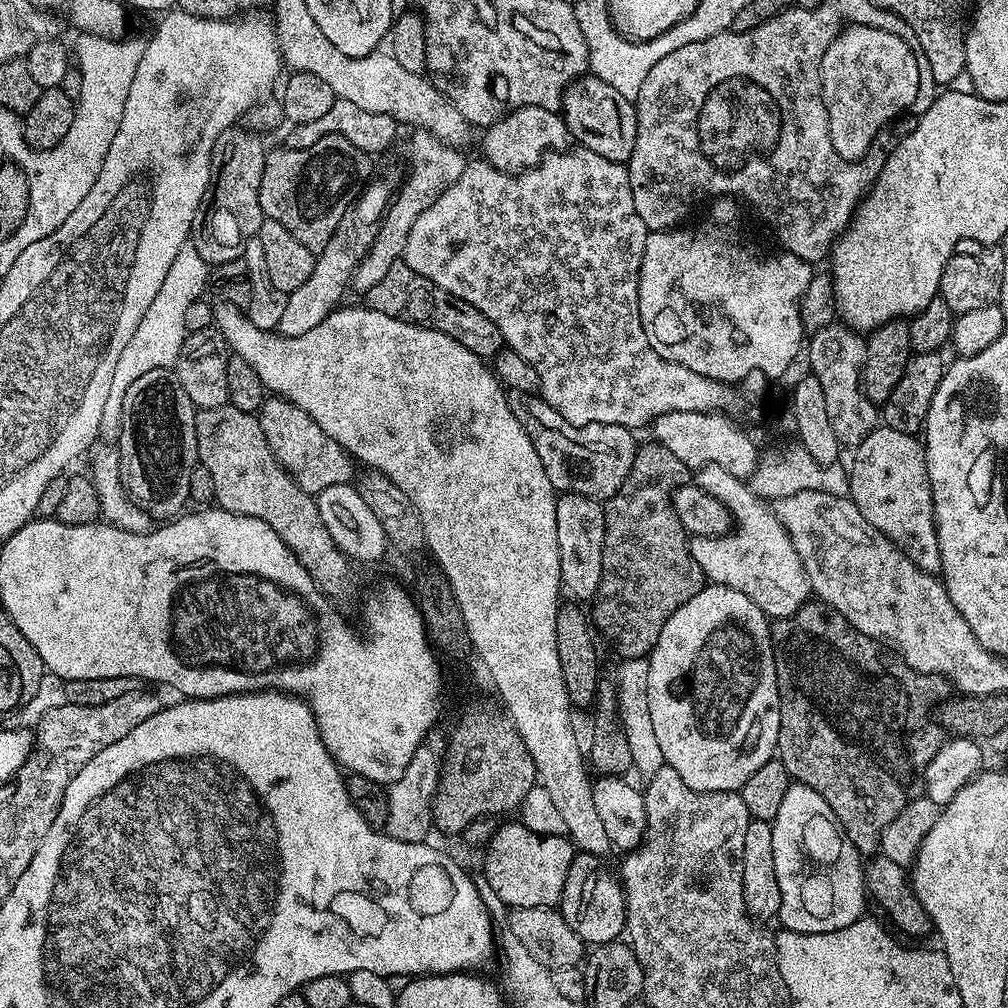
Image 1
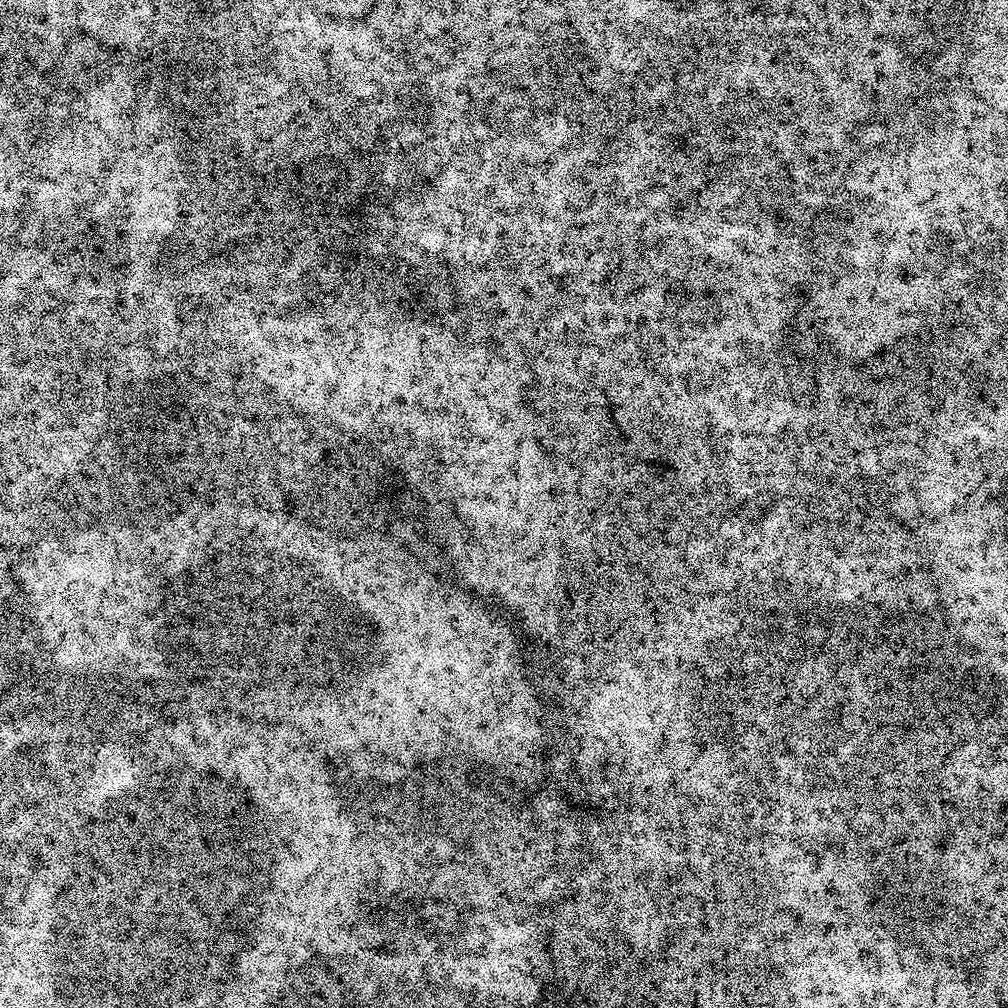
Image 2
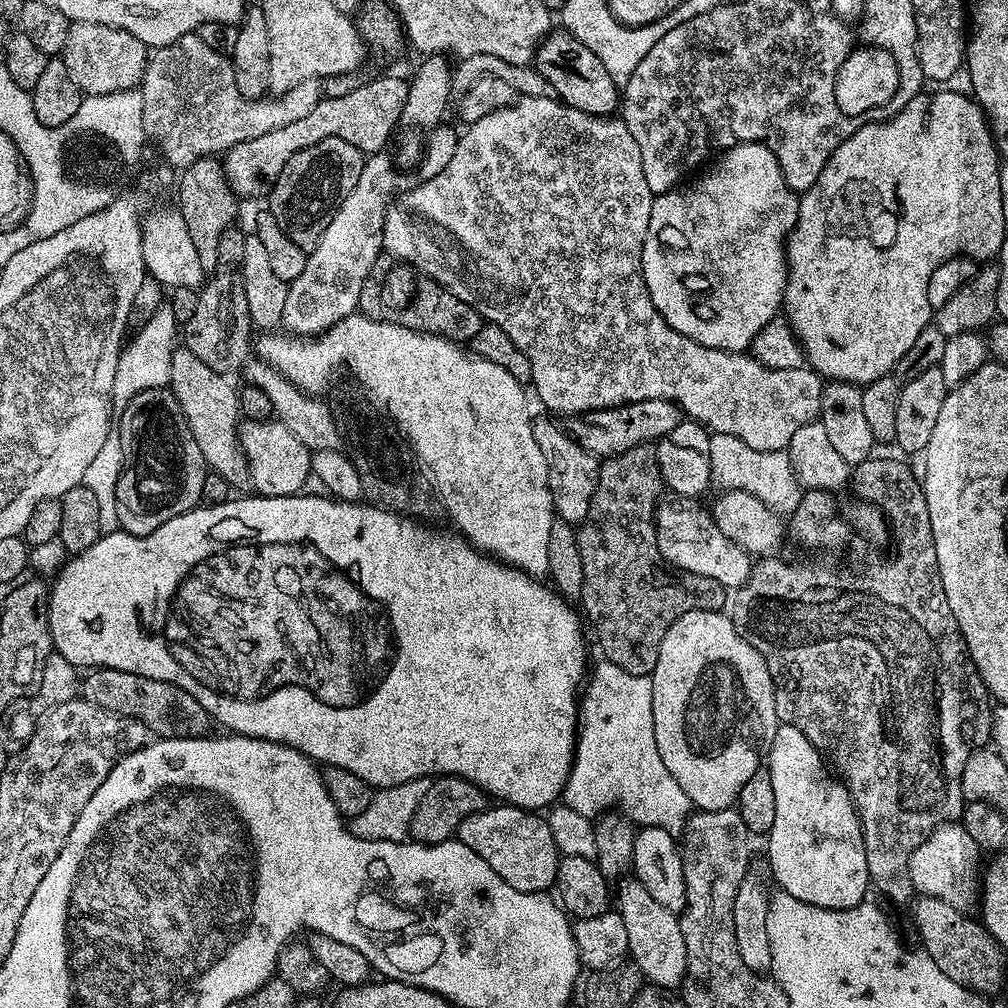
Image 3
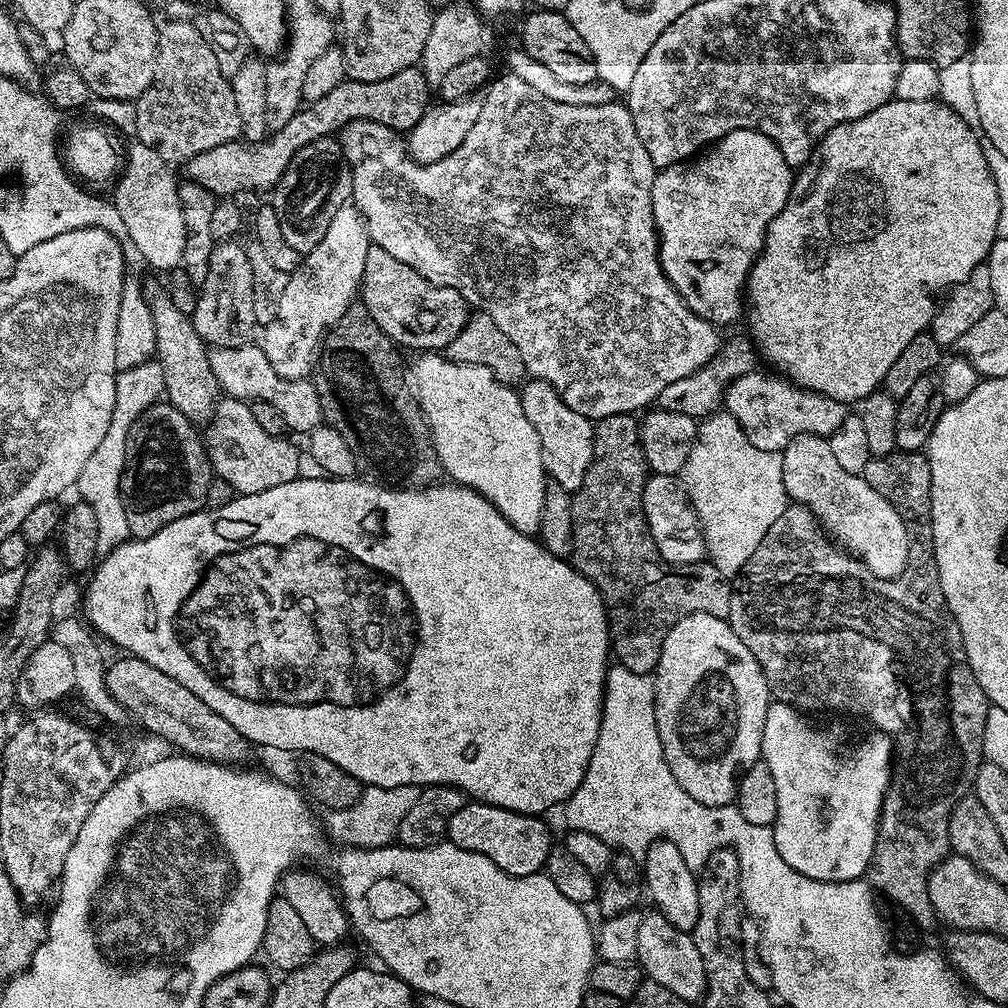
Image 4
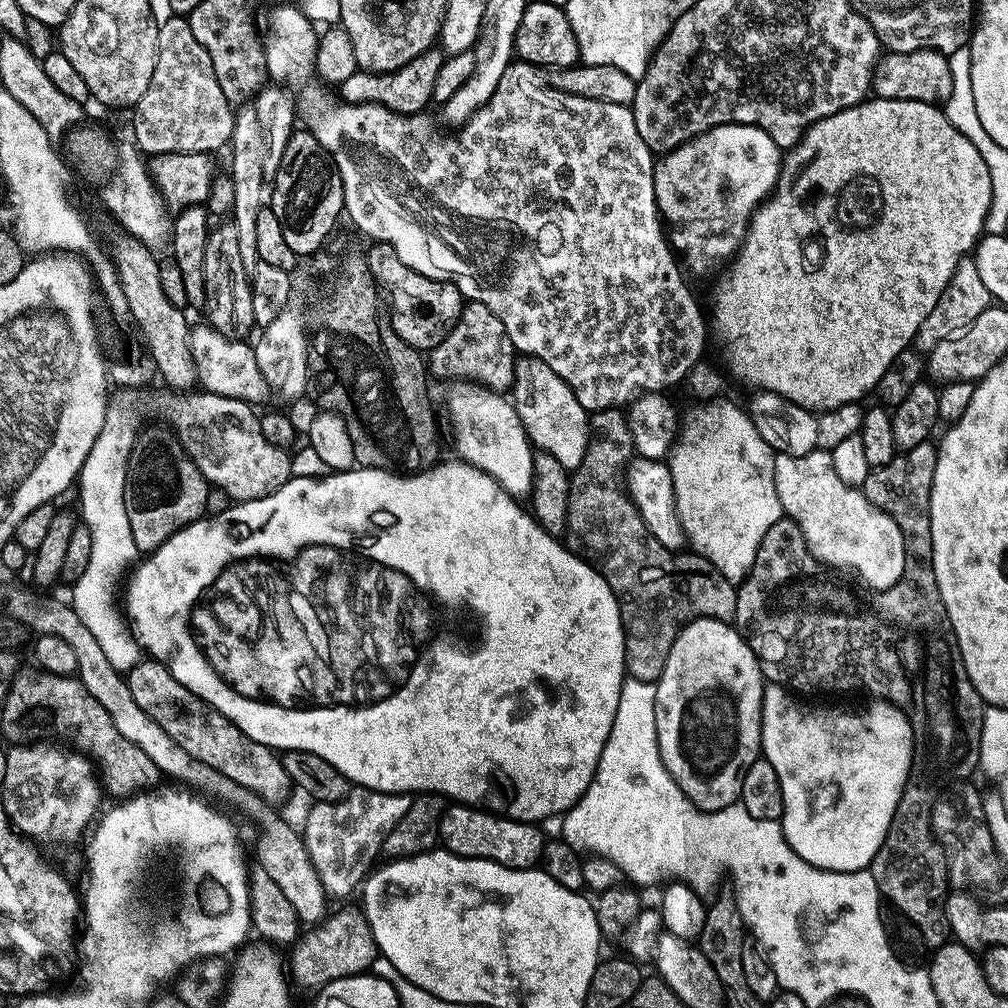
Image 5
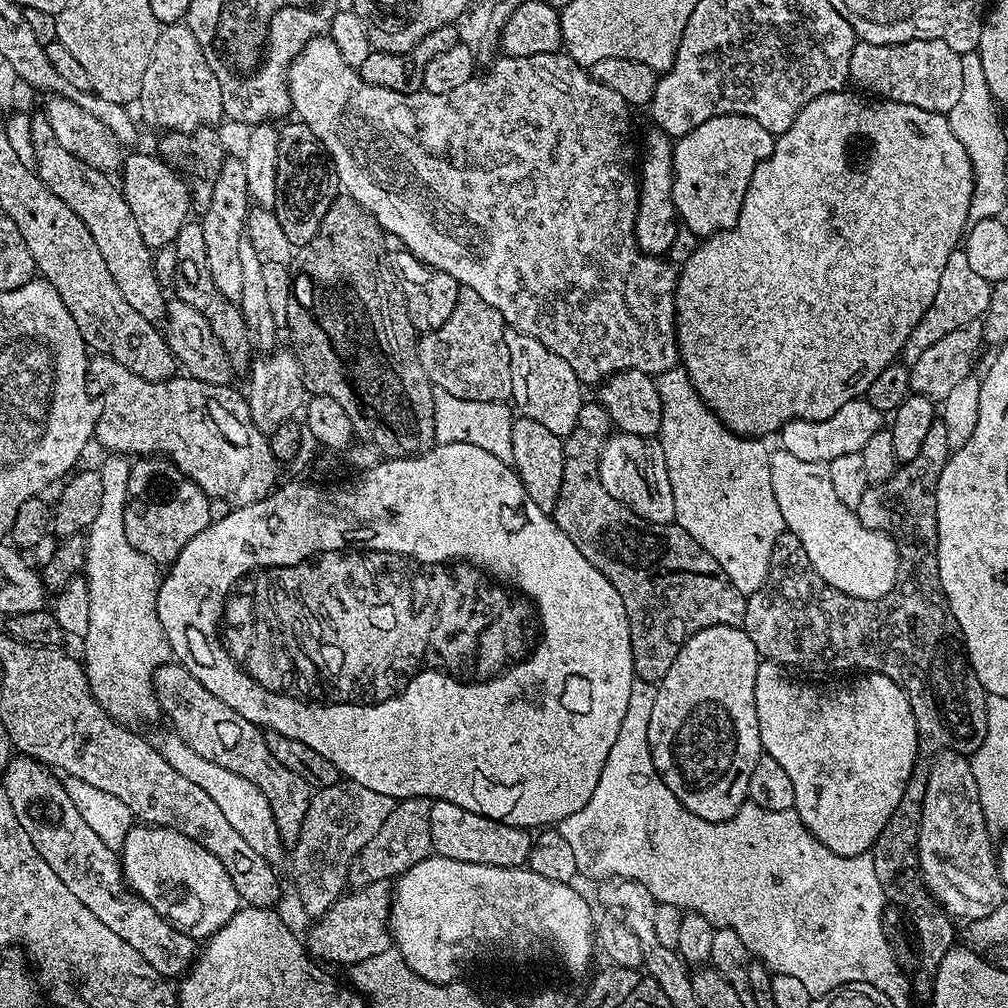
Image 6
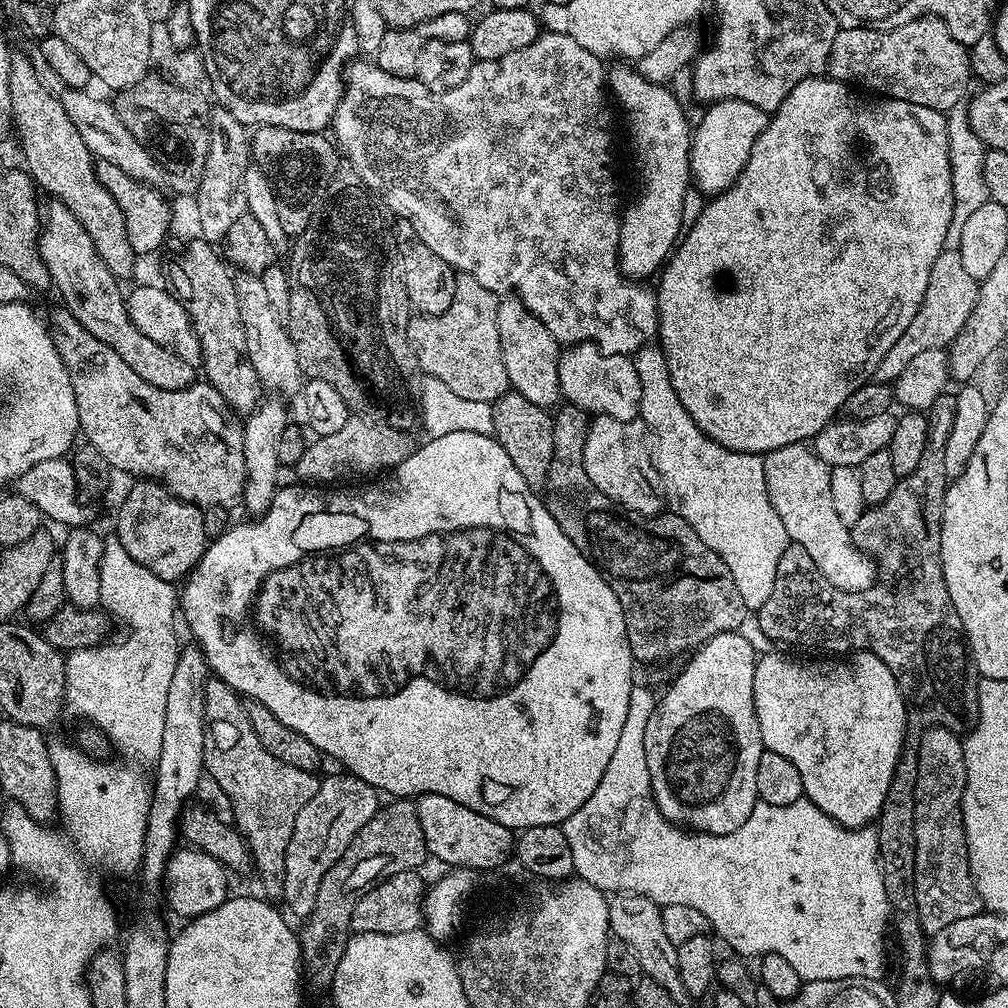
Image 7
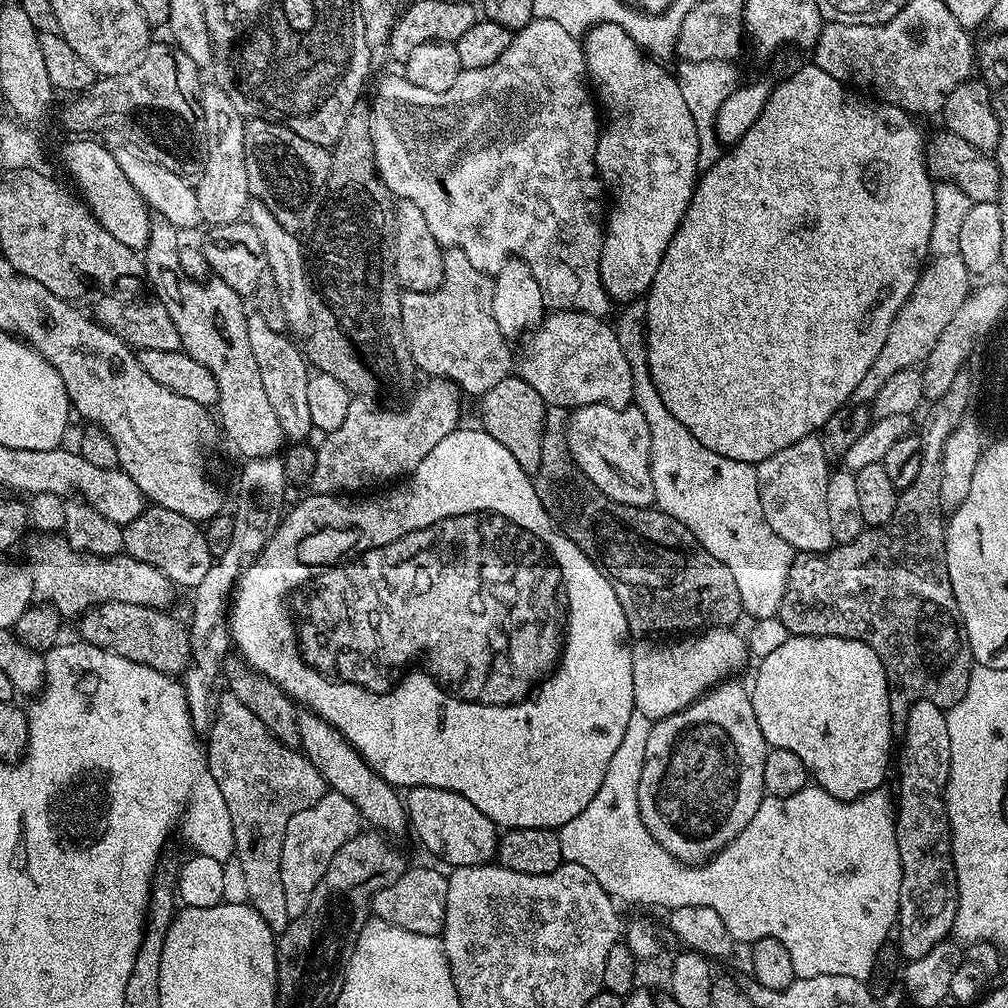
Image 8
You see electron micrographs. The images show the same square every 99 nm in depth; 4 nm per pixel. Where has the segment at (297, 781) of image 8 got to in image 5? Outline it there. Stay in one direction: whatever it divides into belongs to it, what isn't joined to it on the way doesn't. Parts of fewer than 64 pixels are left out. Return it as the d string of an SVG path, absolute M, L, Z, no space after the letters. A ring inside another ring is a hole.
M141 659L140 663L129 668L126 679L130 686L130 694L134 694L134 702L186 750L186 754L206 762L214 770L229 776L235 784L241 784L248 791L259 796L269 806L280 806L280 803L294 792L291 778L282 766L280 756L265 744L254 742L238 726L230 722L218 710L214 710L202 698L198 698L182 682L178 682L170 674L167 666L159 660Z

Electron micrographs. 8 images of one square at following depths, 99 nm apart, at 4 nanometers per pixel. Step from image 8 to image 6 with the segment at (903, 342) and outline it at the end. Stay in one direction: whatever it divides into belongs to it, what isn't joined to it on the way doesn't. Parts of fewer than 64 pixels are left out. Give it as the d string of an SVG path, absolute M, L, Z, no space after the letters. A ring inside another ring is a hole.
M962 250L952 252L942 269L942 279L938 282L934 302L930 302L926 314L922 314L918 326L914 326L914 330L910 330L910 338L906 338L902 353L903 363L911 366L918 362L918 357L926 349L938 342L938 338L946 338L946 334L966 326L972 320L980 320L990 306L992 289L993 285L970 266L970 261Z

